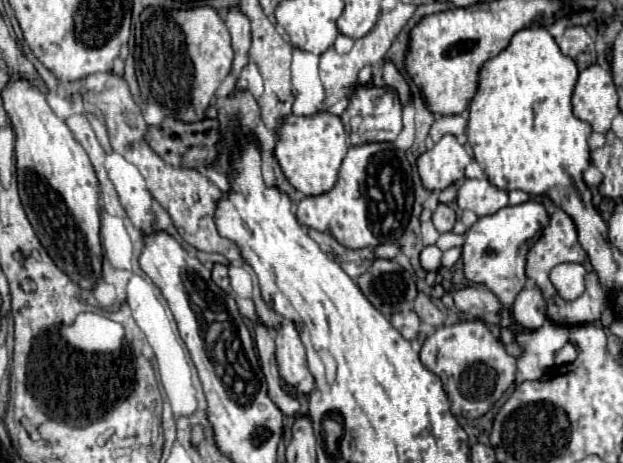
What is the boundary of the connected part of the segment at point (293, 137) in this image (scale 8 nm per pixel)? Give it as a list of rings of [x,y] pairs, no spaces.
[[[321,112],[321,116],[287,116],[281,124],[281,136],[275,146],[275,158],[287,180],[305,196],[319,196],[337,184],[339,168],[349,150],[349,134],[339,116]]]

